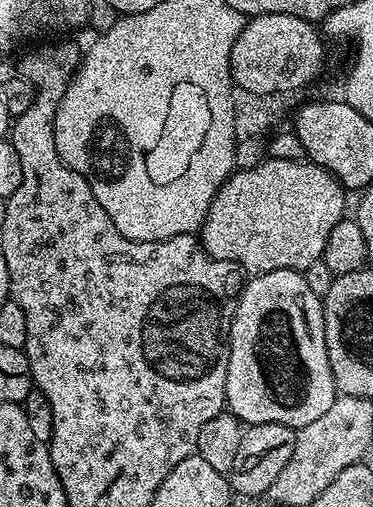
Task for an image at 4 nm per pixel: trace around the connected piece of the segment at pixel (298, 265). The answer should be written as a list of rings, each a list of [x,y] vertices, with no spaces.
[[[262,158],[253,167],[234,170],[217,190],[205,224],[199,232],[201,247],[219,261],[238,263],[245,273],[262,275],[275,269],[291,269],[303,273],[315,260],[324,256],[331,229],[335,229],[335,225],[346,218],[345,195],[347,196],[347,191],[341,182],[317,163],[300,159],[279,161]]]

